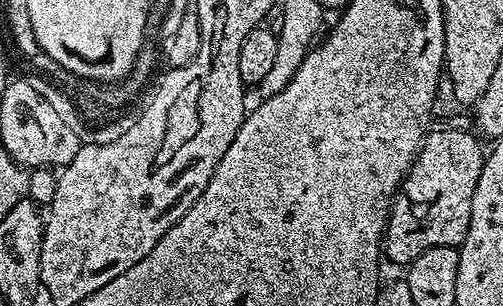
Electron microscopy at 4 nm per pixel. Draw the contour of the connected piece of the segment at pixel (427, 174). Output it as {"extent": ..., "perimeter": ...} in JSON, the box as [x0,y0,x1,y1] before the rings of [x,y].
{"extent":[383,129,486,268],"perimeter":[[[430,129],[400,190],[391,198],[383,239],[383,254],[388,261],[390,258],[395,265],[407,268],[431,248],[460,247],[471,224],[471,200],[485,163],[486,151],[481,145],[482,139],[473,132]]]}

